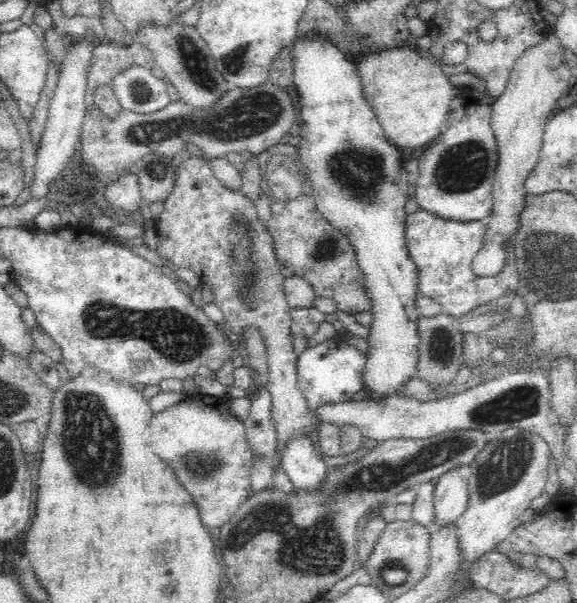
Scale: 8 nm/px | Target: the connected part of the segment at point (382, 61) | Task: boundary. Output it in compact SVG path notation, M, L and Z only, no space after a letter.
M400 46L366 54L357 64L357 72L364 97L382 123L390 143L414 149L440 135L440 127L446 125L449 105L457 91L440 66L421 57L415 49Z

